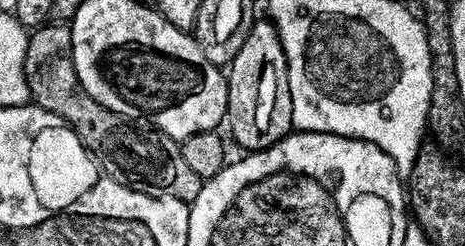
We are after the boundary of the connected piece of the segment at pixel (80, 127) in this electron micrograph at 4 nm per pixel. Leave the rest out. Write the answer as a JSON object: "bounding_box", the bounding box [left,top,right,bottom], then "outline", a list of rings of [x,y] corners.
{"bounding_box":[25,22,203,204],"outline":[[[49,22],[36,27],[29,34],[25,79],[30,99],[64,120],[75,136],[79,136],[97,165],[119,184],[152,198],[174,198],[192,204],[195,196],[199,196],[203,180],[195,176],[195,172],[191,172],[190,166],[183,160],[180,145],[140,117],[116,114],[96,102],[83,88],[72,56],[73,32],[68,25]]]}

